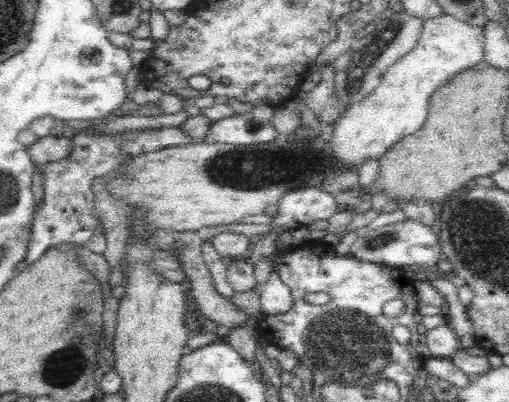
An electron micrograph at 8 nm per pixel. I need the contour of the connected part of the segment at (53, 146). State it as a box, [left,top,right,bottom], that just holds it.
[25,134,72,166]

